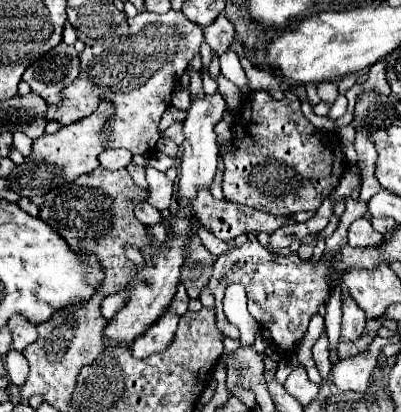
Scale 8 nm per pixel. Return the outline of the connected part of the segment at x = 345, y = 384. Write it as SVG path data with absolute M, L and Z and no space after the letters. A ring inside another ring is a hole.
M375 337L365 353L339 359L331 365L331 381L341 391L365 391L369 387L371 371L377 365L377 351L385 345L383 337ZM375 349L375 353L371 351Z

